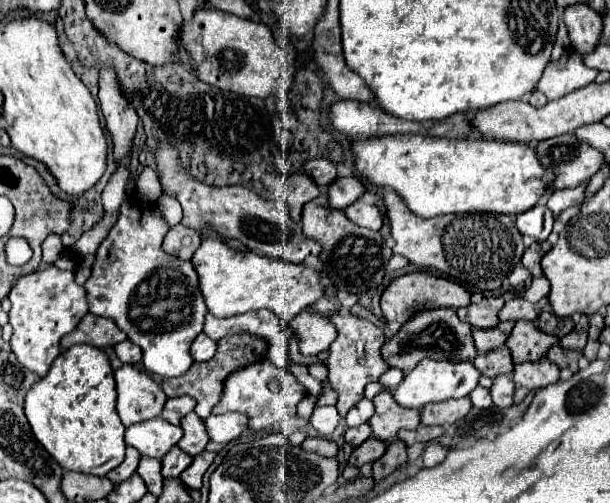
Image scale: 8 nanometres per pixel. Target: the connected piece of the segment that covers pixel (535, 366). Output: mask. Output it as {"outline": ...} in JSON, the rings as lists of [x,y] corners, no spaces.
{"outline":[[[542,358],[538,362],[522,362],[514,366],[512,372],[514,404],[520,404],[528,392],[558,382],[558,378],[560,378],[560,368],[548,358]]]}

